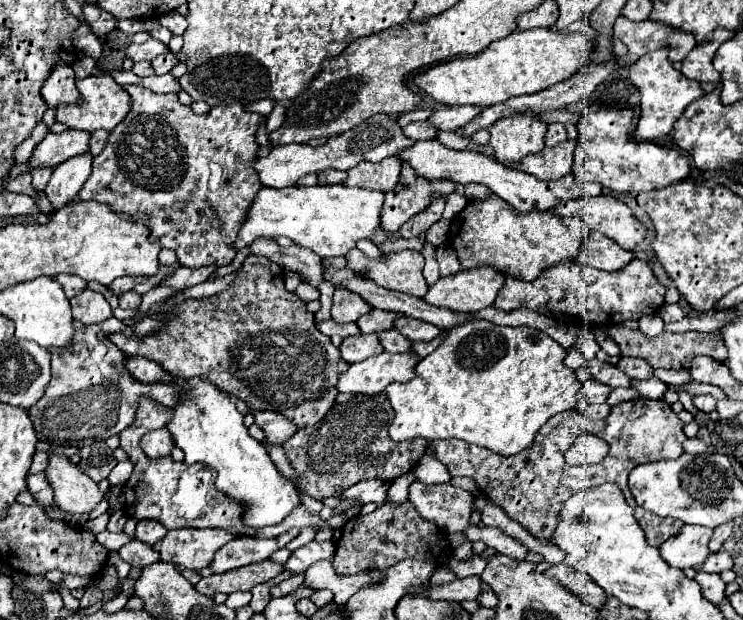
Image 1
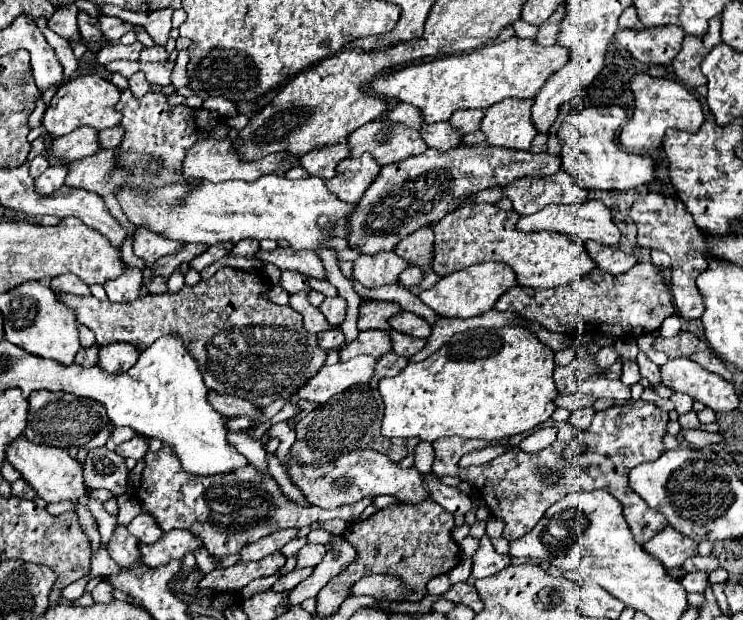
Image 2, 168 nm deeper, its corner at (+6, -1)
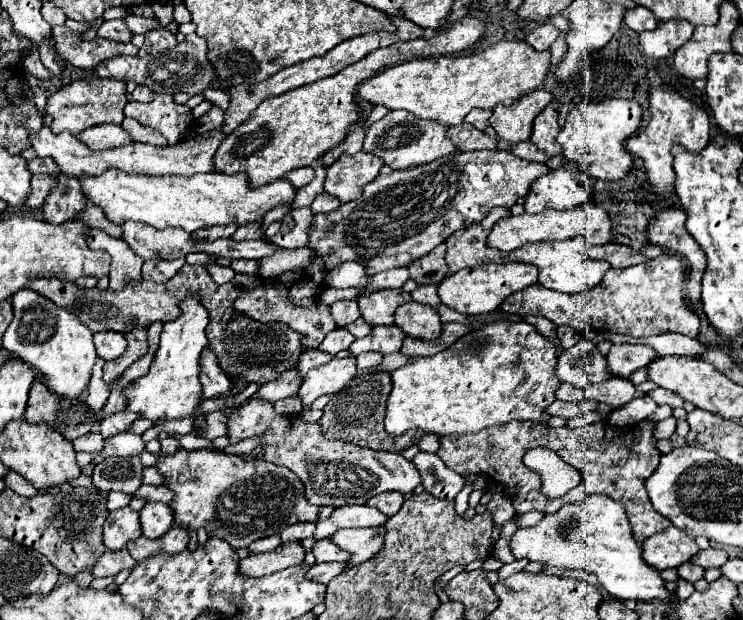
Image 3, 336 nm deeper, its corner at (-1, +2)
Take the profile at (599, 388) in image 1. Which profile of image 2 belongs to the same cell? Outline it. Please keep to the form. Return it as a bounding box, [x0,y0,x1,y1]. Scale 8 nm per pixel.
[556,392,596,410]

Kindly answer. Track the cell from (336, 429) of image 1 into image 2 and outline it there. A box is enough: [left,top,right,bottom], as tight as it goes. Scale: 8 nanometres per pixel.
[290,384,418,466]

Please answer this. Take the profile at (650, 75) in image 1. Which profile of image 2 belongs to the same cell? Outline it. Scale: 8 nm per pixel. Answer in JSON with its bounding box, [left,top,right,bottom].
[620,72,704,154]

